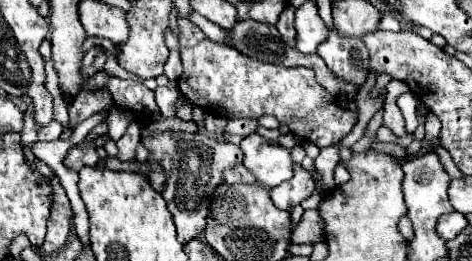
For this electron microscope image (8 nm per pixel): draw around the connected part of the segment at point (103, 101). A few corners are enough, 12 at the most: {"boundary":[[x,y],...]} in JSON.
{"boundary":[[108,90],[78,92],[68,104],[70,126],[108,112],[114,100]]}

